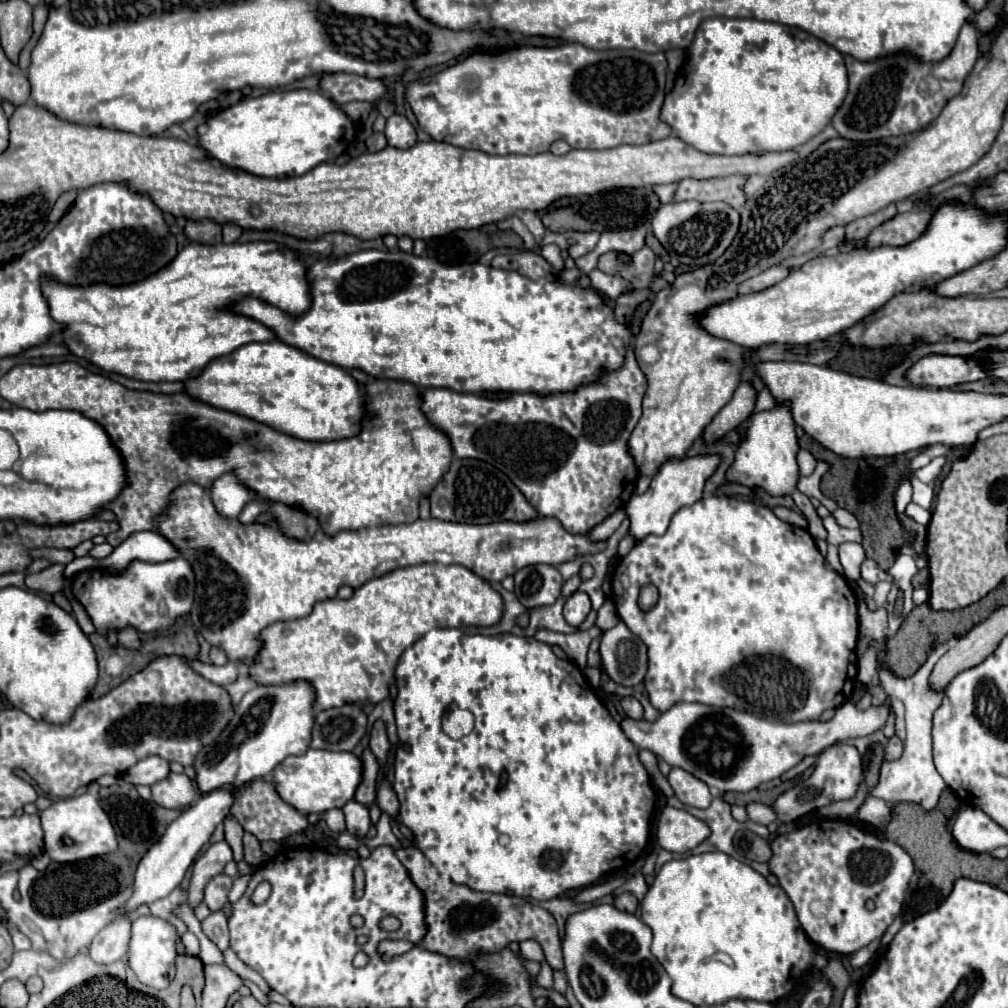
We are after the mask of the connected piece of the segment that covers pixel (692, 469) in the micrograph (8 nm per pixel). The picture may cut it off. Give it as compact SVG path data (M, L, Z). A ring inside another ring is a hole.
M705 453L705 455L695 455L695 457L669 457L659 471L655 473L655 477L651 479L651 487L647 489L645 495L637 495L633 499L629 499L625 511L629 515L631 527L629 533L641 541L641 537L649 535L649 533L665 533L669 527L671 517L685 505L693 505L695 501L699 501L703 497L703 487L707 483L707 479L717 471L719 463L723 461L721 455L717 453Z

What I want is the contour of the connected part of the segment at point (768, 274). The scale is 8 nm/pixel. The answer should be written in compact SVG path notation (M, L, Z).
M775 265L775 267L769 267L767 271L743 281L739 287L737 287L737 293L739 295L745 295L745 293L757 293L757 291L763 291L779 281L783 281L787 275L791 273L791 267L787 265Z

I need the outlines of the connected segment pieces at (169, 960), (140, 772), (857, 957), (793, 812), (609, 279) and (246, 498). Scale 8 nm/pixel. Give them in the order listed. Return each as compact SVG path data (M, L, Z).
M139 917L131 923L131 939L129 939L129 951L127 951L127 965L133 969L137 979L143 985L149 985L153 989L167 989L169 983L175 977L175 929L159 919L159 917Z
M145 757L125 771L123 779L133 785L153 785L169 775L169 763L161 757Z
M875 941L875 943L871 943L871 945L867 945L867 947L863 947L863 949L859 949L857 953L853 953L851 957L849 957L849 965L853 967L853 969L859 969L859 967L863 967L873 955L875 955L875 951L877 951L877 947L879 947L879 941Z
M831 745L821 755L817 755L817 765L813 769L813 775L807 781L801 781L801 785L795 785L793 789L785 791L773 805L779 819L789 823L809 811L821 809L829 805L831 801L839 799L853 799L859 791L859 785L863 783L863 763L861 753L853 745Z
M593 269L589 273L589 281L591 281L591 289L595 289L605 301L615 301L621 293L625 293L625 281L619 275L607 275L601 273L599 269Z
M233 471L217 477L213 481L209 493L211 493L215 509L223 517L229 517L229 519L239 517L243 507L257 497L257 493L251 487L247 487L245 483L241 483Z

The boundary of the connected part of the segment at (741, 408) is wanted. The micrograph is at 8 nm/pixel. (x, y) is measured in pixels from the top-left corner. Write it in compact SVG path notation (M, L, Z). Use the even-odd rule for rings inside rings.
M747 383L739 385L737 391L733 393L733 399L713 417L711 425L707 425L705 441L713 441L713 439L729 433L731 429L739 427L739 423L751 415L753 405L755 405L755 397L757 395L751 385L747 385Z

